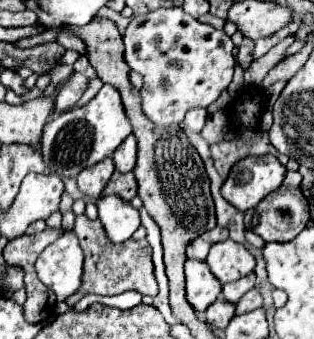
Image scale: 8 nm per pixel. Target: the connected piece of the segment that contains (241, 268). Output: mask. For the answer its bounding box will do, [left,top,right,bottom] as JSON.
[206,240,254,282]

